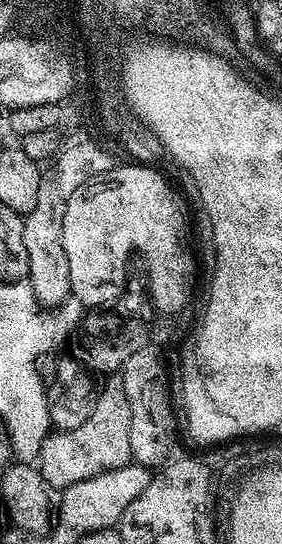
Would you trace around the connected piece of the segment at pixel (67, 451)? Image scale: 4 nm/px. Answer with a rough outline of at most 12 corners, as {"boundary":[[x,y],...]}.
{"boundary":[[104,382],[83,426],[46,436],[50,489],[133,460],[131,406]]}

